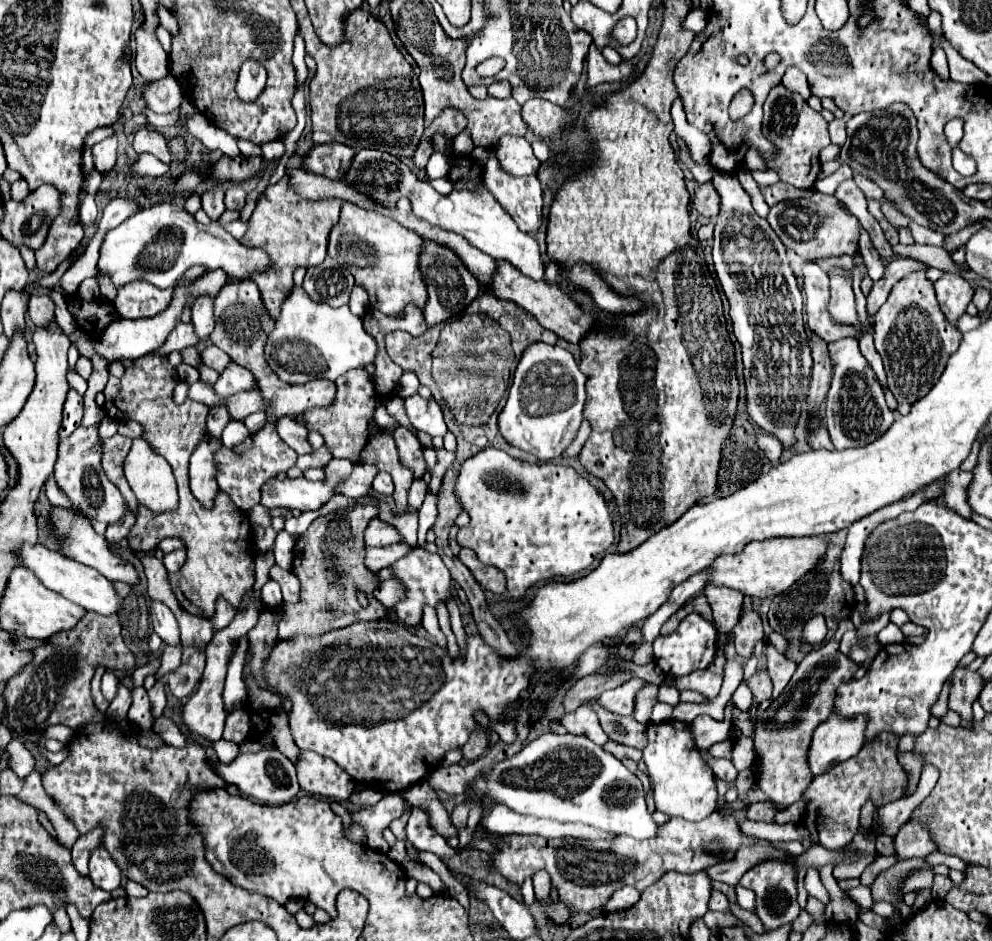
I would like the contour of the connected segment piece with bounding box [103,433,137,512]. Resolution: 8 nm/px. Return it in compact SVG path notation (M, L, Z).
M116 433L113 437L103 440L103 468L109 480L119 488L119 492L129 502L131 510L137 512L137 498L133 496L125 476L123 476L123 460L131 448L131 440Z

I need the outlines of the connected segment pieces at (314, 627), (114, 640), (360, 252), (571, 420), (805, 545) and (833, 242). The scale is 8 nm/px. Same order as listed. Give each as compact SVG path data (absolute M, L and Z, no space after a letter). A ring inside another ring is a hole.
M353 504L339 508L327 516L319 516L297 540L293 574L301 580L301 602L283 604L283 616L279 620L279 640L291 640L295 636L323 636L329 630L345 628L361 620L381 620L387 616L383 604L373 598L373 590L379 580L363 566L365 542L363 532L367 522L379 514L375 504ZM363 590L369 596L369 606L361 608L355 592ZM327 606L333 606L329 612Z
M87 612L87 616L77 624L77 628L73 632L59 632L53 638L49 638L45 646L35 648L33 662L7 682L5 692L3 692L5 712L7 712L5 722L19 736L19 740L23 744L27 744L27 742L37 744L41 740L41 736L45 734L45 730L55 724L63 724L63 726L69 726L71 730L77 730L77 726L83 728L89 722L101 722L103 714L95 708L95 704L91 700L91 692L89 692L89 682L95 674L95 668L105 666L107 670L127 670L129 672L129 670L133 670L133 664L135 664L133 654L129 652L129 648L125 646L123 638L121 638L119 618Z
M343 204L341 218L329 236L329 256L343 256L343 266L353 274L355 284L367 290L373 310L401 318L407 304L415 304L419 310L425 308L427 292L421 270L417 268L421 244L421 236L395 224L391 218L363 210L355 204Z
M535 342L529 348L525 348L525 352L517 364L507 404L499 414L499 430L511 446L517 446L517 448L537 456L541 462L549 462L549 460L561 456L563 450L575 438L575 434L581 426L581 420L583 420L583 406L585 406L585 376L579 370L579 364L575 362L573 354L561 346Z
M813 536L813 538L797 538L797 540L763 540L761 544L753 542L747 544L739 554L733 556L719 556L713 562L711 584L715 586L729 586L743 592L749 598L773 598L785 592L791 584L795 584L805 572L811 572L825 560L827 552L827 538Z
M817 194L811 198L787 200L771 208L769 224L785 248L793 250L803 260L819 260L829 256L853 254L859 240L859 220L851 216L835 196Z

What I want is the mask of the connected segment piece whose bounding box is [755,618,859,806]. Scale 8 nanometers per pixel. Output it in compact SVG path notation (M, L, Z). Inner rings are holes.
M849 618L841 620L833 638L821 648L811 650L803 658L785 692L777 700L773 700L771 708L763 714L763 720L755 724L755 752L757 764L761 768L759 788L779 804L789 806L797 802L809 786L811 772L807 764L807 752L811 744L811 734L823 720L829 718L837 686L849 682L859 668L845 654L839 652L839 640L843 632L851 628L853 624Z

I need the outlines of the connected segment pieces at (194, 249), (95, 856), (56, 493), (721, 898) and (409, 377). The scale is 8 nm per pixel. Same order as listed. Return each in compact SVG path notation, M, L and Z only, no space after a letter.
M163 202L137 212L119 228L107 232L97 268L99 274L111 276L115 286L131 280L147 280L159 288L167 288L195 264L209 270L223 268L229 276L243 280L251 272L263 272L267 256L259 248L239 244L221 224L199 224L185 208Z
M101 846L101 848L95 848L91 852L91 858L89 858L89 878L93 880L93 884L101 890L107 890L107 892L113 892L115 888L119 888L119 882L121 882L121 870L119 866L113 862L113 858L109 856L109 852Z
M49 476L49 480L45 482L45 488L47 488L47 498L53 506L61 506L61 508L73 508L73 512L81 512L75 504L69 504L69 498L61 492L61 488L57 488L53 476Z
M713 890L713 892L711 892L711 900L709 900L709 910L729 910L727 906L729 906L729 904L727 904L725 894Z
M405 372L405 374L401 376L397 394L399 394L401 398L405 398L405 396L409 396L409 394L417 394L417 388L419 388L419 380L417 380L417 376L415 376L413 372Z

